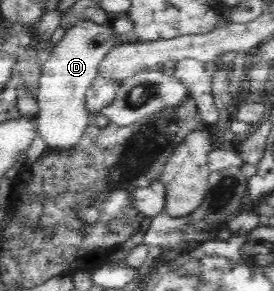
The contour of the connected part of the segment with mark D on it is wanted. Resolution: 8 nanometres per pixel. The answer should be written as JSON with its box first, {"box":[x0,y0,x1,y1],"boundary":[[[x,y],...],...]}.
{"box":[35,20,116,151],"boundary":[[[79,20],[66,30],[65,36],[55,45],[53,52],[44,56],[35,97],[39,103],[39,136],[45,140],[48,150],[62,151],[74,147],[83,138],[90,116],[85,95],[98,77],[101,62],[116,46],[116,37],[111,23],[99,25],[91,20]]]}

